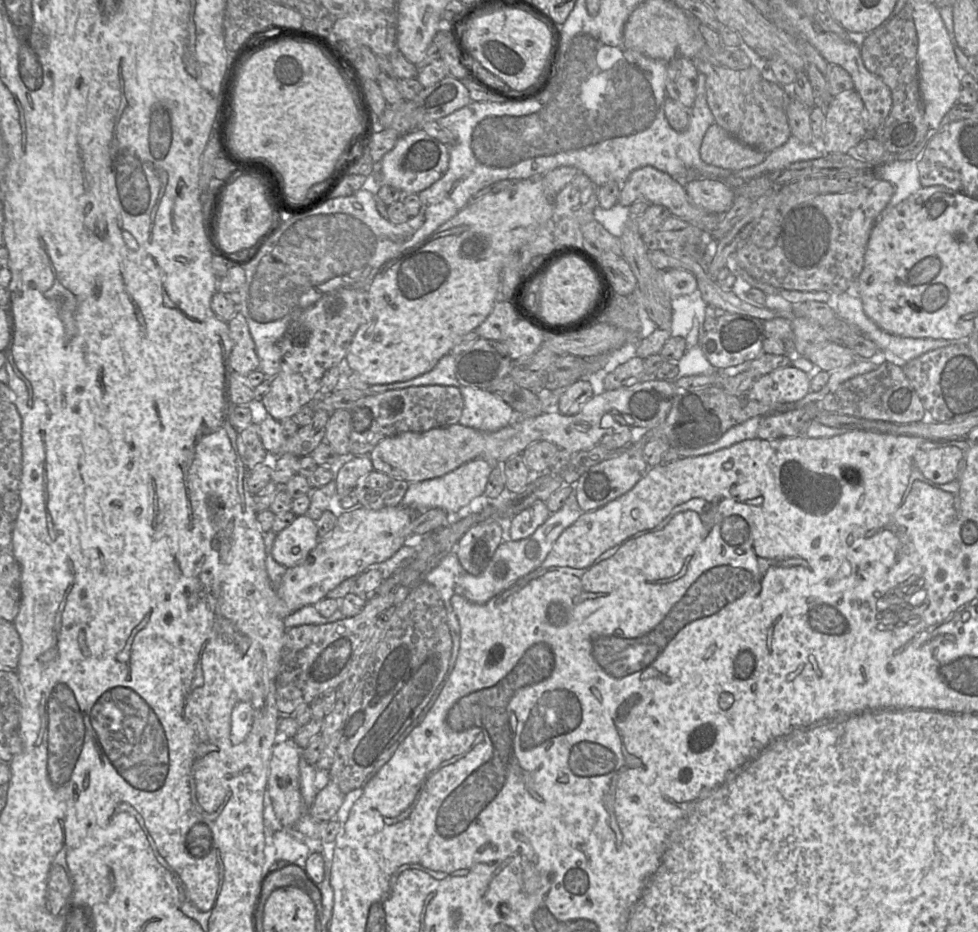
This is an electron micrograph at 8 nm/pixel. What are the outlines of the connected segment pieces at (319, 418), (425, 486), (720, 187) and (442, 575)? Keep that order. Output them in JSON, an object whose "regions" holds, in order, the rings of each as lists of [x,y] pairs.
{"regions":[[[[324,409],[315,410],[311,422],[287,438],[281,453],[290,453],[297,457],[310,455],[325,440],[326,425],[330,416]]],[[[474,459],[441,477],[411,482],[400,505],[423,512],[432,508],[441,508],[449,516],[447,526],[466,516],[466,507],[485,498],[485,489],[489,475],[494,467],[492,462]]],[[[702,178],[685,185],[691,201],[707,213],[723,215],[730,210],[735,199],[735,190],[723,180]]],[[[573,490],[564,505],[555,513],[551,513],[547,520],[531,536],[518,541],[502,541],[481,574],[473,576],[466,572],[461,566],[456,553],[452,551],[425,575],[424,581],[437,589],[447,612],[448,627],[452,638],[452,651],[446,672],[447,677],[455,666],[460,649],[460,625],[451,605],[452,596],[461,595],[467,600],[478,604],[488,602],[514,585],[517,580],[536,570],[543,563],[562,532],[573,525],[582,513],[584,512],[579,507],[575,490]]]]}

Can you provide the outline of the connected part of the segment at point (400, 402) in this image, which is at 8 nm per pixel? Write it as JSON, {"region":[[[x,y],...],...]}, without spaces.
{"region":[[[414,386],[368,394],[349,409],[349,454],[369,455],[380,441],[402,432],[426,432],[433,428],[457,424],[463,408],[464,398],[454,386]]]}

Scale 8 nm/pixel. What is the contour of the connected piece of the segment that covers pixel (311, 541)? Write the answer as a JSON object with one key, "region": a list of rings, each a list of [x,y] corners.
{"region":[[[298,515],[290,526],[277,534],[271,554],[280,565],[291,568],[304,561],[318,541],[315,521],[308,515]]]}

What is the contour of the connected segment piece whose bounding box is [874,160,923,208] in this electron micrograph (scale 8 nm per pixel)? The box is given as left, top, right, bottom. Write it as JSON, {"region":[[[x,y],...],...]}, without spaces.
{"region":[[[890,160],[877,166],[874,172],[878,180],[886,180],[894,186],[894,194],[887,208],[893,208],[923,187],[915,160]]]}

